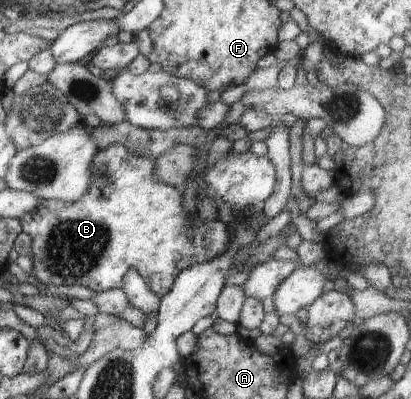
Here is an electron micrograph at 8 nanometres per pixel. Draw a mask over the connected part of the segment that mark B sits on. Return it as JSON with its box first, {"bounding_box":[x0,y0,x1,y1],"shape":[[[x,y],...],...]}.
{"bounding_box":[19,144,231,297],"shape":[[[113,144],[113,146],[108,146],[106,149],[100,149],[97,152],[97,156],[93,156],[92,182],[89,182],[89,188],[85,190],[85,194],[83,194],[81,198],[75,201],[42,199],[35,210],[31,210],[27,212],[27,214],[21,214],[19,222],[21,222],[22,230],[31,237],[31,252],[33,252],[32,274],[35,278],[45,284],[45,286],[74,286],[78,284],[91,288],[95,292],[105,292],[111,288],[121,288],[121,286],[123,286],[123,276],[125,276],[129,270],[133,269],[141,274],[141,278],[145,280],[145,284],[149,286],[149,290],[152,290],[157,296],[162,297],[171,290],[172,283],[183,269],[189,268],[194,264],[201,264],[202,262],[213,260],[216,256],[223,254],[223,252],[229,248],[229,242],[231,242],[228,225],[219,221],[219,219],[202,222],[201,219],[197,217],[197,213],[194,214],[194,217],[187,216],[187,212],[185,212],[185,208],[183,208],[182,188],[159,182],[159,180],[157,180],[157,174],[155,174],[153,170],[155,170],[155,160],[152,158],[143,158],[141,155],[129,152],[125,146]]]}

